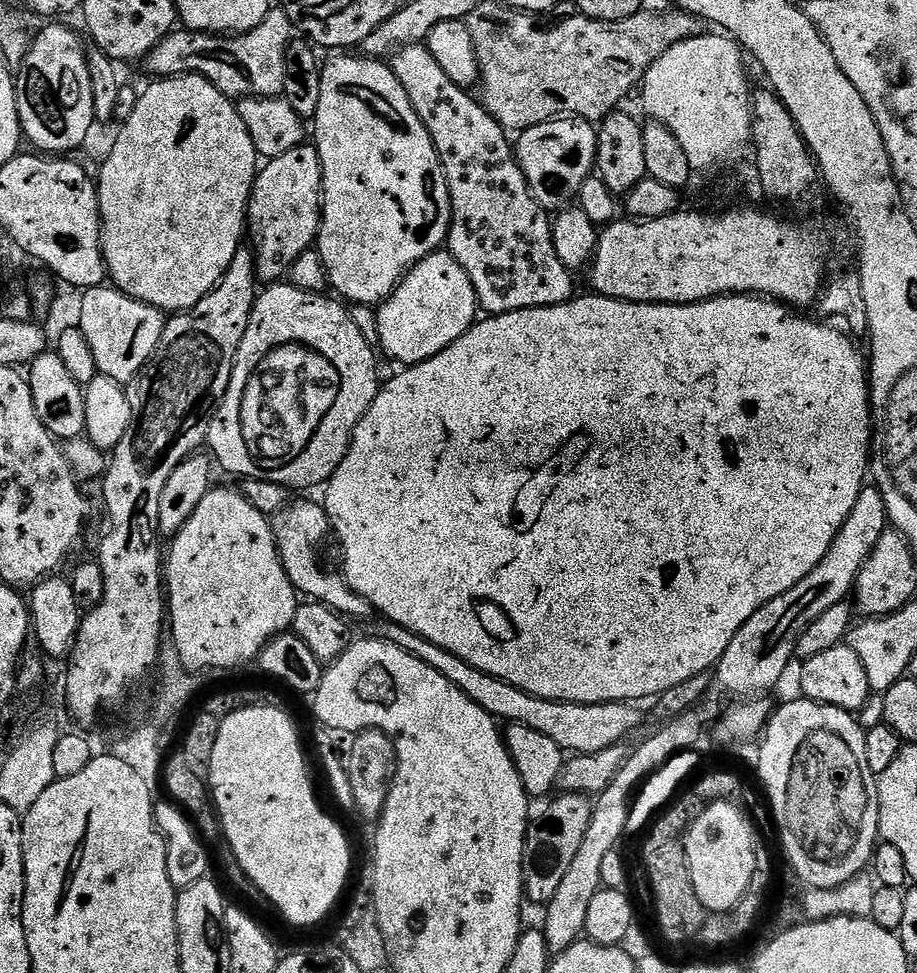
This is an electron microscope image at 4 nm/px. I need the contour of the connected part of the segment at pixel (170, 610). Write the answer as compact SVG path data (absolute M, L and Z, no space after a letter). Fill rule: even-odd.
M219 486L209 490L206 498L198 502L198 510L190 514L186 526L182 526L182 530L171 537L172 549L169 552L167 549L166 552L166 612L170 617L170 631L173 634L174 644L189 672L200 674L203 668L240 668L243 664L250 663L251 660L253 663L267 644L276 637L285 635L291 629L298 607L298 593L283 568L283 560L276 541L269 517L254 510L254 506L250 506L250 502L235 487L219 488Z

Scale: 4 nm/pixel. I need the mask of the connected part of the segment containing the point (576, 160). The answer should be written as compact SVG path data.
M557 118L526 128L515 137L516 162L532 196L545 212L555 214L569 207L579 197L582 182L593 175L596 166L597 131L597 125L590 120Z

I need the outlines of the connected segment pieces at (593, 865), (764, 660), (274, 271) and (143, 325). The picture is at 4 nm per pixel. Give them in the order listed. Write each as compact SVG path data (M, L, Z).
M711 698L703 701L703 708L704 712L689 710L680 714L676 719L669 720L663 726L657 727L657 732L649 740L642 741L629 756L627 753L626 759L613 780L603 792L595 797L590 826L586 830L586 838L582 838L582 847L578 849L574 862L570 862L570 870L566 870L566 875L558 885L554 898L550 898L550 902L543 909L542 931L549 953L564 952L584 936L586 913L590 910L590 902L594 902L594 894L598 894L602 887L602 862L605 860L606 854L617 851L616 843L622 838L625 839L628 810L634 793L671 756L679 756L681 752L697 747L696 743L699 742L704 727L708 723L711 725L722 712L719 702L711 700Z
M865 486L858 494L858 502L854 502L854 510L842 522L842 530L830 542L830 550L826 550L826 558L798 582L786 594L766 602L762 610L758 610L744 623L742 630L734 634L730 646L722 654L722 658L714 669L715 691L725 692L732 698L760 698L768 692L784 676L788 663L794 660L796 641L830 606L845 603L856 587L856 579L878 538L889 527L886 514L886 502L882 502L882 494L874 486Z
M301 146L259 169L248 203L247 231L256 257L256 275L261 281L280 282L294 262L317 243L322 219L320 154L312 146Z
M114 286L89 288L83 296L78 327L86 338L88 349L96 363L96 371L101 376L109 376L118 383L127 385L135 376L140 375L161 347L160 339L164 336L164 328L166 332L165 313L148 304L131 300Z

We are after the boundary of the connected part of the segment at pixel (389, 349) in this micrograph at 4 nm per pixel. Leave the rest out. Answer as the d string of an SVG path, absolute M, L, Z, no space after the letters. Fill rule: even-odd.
M447 250L431 252L426 258L422 258L422 262L415 264L404 275L404 279L396 287L390 299L379 305L375 312L376 336L380 339L381 348L379 351L381 353L384 351L390 359L397 360L400 366L421 364L442 354L442 350L446 350L446 346L458 342L458 338L462 338L462 334L470 331L472 325L478 320L474 286L466 274L466 270L462 270L462 266L458 266L458 262Z

